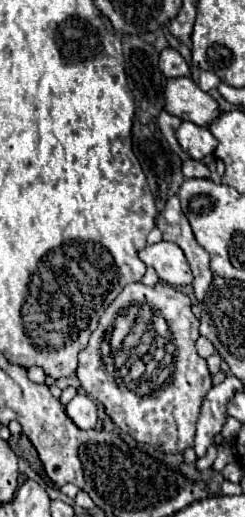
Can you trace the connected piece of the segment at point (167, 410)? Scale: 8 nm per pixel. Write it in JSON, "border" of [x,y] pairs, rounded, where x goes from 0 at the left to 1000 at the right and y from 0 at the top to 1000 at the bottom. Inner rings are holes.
{"border":[[[665,544],[641,545],[633,553],[596,553],[592,549],[584,549],[584,545],[543,545],[510,553],[510,557],[478,573],[478,576],[469,576],[469,580],[461,580],[461,584],[453,584],[453,588],[437,592],[437,600],[429,600],[429,607],[420,607],[412,615],[404,615],[404,631],[396,631],[396,638],[388,638],[388,642],[371,646],[371,658],[363,658],[363,665],[355,665],[355,673],[322,681],[322,708],[314,708],[314,720],[306,720],[306,723],[314,723],[314,731],[322,731],[322,739],[331,739],[331,750],[339,750],[339,754],[347,754],[347,758],[355,758],[363,766],[388,766],[388,770],[396,770],[396,774],[404,774],[404,778],[412,778],[420,785],[429,785],[429,797],[437,797],[437,805],[445,805],[445,809],[461,812],[461,820],[469,820],[469,824],[478,824],[486,832],[502,832],[502,836],[518,836],[518,839],[527,839],[527,843],[535,843],[543,851],[559,851],[559,855],[576,855],[576,859],[608,859],[608,863],[624,863],[624,867],[641,867],[641,870],[657,870],[657,874],[673,874],[673,878],[731,878],[731,874],[747,874],[755,867],[771,867],[771,863],[788,863],[788,847],[796,847],[796,820],[804,820],[804,809],[812,809],[812,793],[820,793],[820,781],[829,781],[829,770],[837,770],[837,762],[845,762],[845,758],[861,754],[861,747],[869,747],[869,739],[861,739],[861,723],[853,723],[853,712],[845,712],[845,700],[837,700],[837,696],[829,696],[829,692],[820,692],[820,689],[812,689],[812,685],[796,681],[796,658],[804,658],[804,654],[812,654],[812,619],[804,619],[804,615],[796,615],[796,607],[780,603],[780,580],[771,580],[771,576],[763,576],[763,573],[755,573],[755,569],[747,569],[747,565],[731,561],[731,557],[714,557],[714,553],[698,553],[698,549],[673,549],[673,545]],[[551,580],[600,580],[600,584],[608,584],[608,590],[620,594],[620,598],[649,602],[657,611],[669,613],[669,617],[682,623],[682,631],[698,634],[698,646],[714,650],[718,677],[706,685],[710,712],[706,712],[706,720],[698,727],[698,737],[686,739],[682,743],[669,741],[641,756],[620,758],[612,764],[608,762],[588,764],[588,766],[616,766],[616,774],[567,774],[571,764],[559,764],[547,758],[494,749],[469,735],[465,727],[437,718],[433,710],[424,708],[424,704],[416,702],[404,691],[404,669],[416,658],[424,656],[429,644],[453,640],[465,621],[473,619],[482,609],[502,607],[535,590],[551,588]]]}

